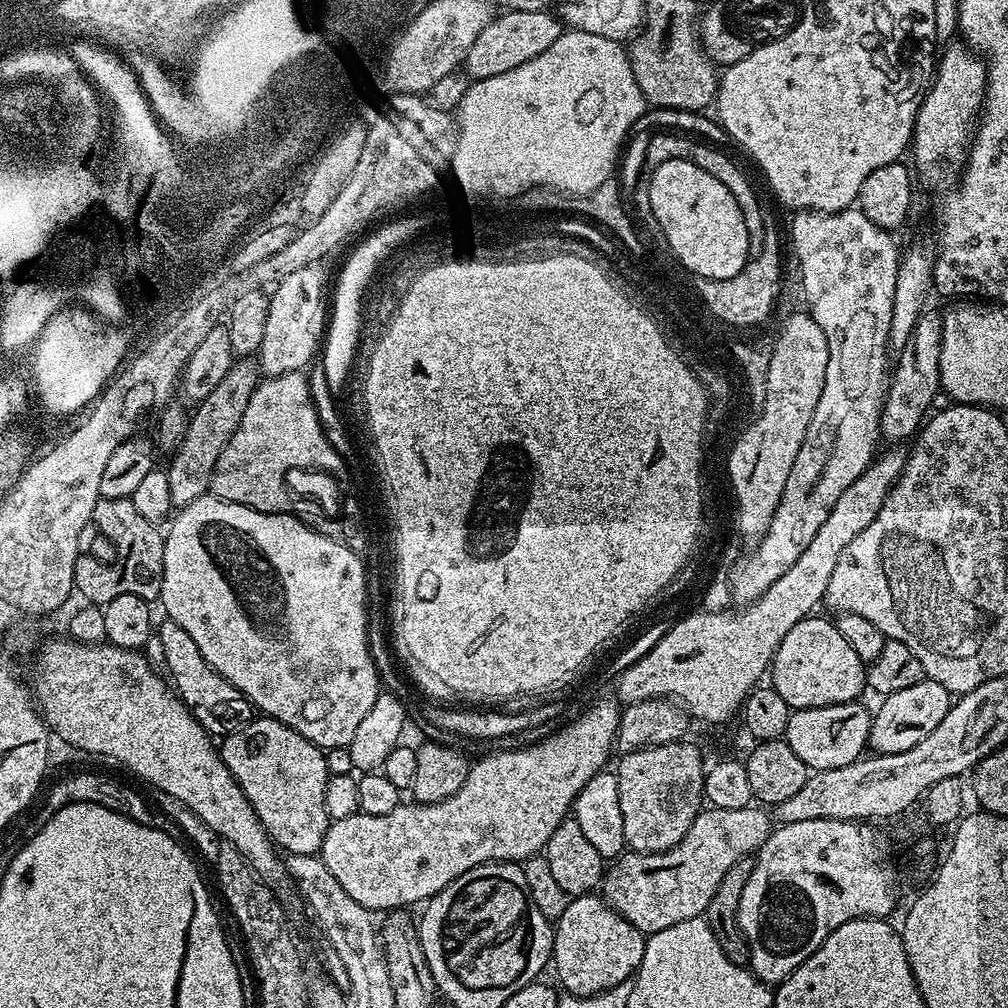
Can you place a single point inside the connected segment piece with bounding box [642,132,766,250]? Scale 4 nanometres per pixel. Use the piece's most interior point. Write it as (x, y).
(664, 147)

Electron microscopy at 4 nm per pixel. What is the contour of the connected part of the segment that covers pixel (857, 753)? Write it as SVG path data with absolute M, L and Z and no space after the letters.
M863 703L831 704L821 708L797 708L793 711L784 731L790 750L806 762L809 770L821 772L834 770L838 766L850 766L850 762L861 759L868 745L868 732L871 730L871 711L863 708Z

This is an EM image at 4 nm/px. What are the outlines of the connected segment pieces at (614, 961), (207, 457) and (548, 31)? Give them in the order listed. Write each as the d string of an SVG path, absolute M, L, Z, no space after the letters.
M589 894L586 896L573 896L569 899L566 910L562 910L562 918L555 921L554 931L552 934L552 959L551 963L556 964L556 976L560 979L559 987L563 989L565 993L576 996L590 996L596 995L602 991L608 991L611 987L618 986L620 982L624 982L626 979L635 977L636 969L639 968L642 961L644 961L644 942L646 936L645 933L638 931L634 926L630 926L630 922L626 922L626 918L622 918L615 910L608 905L607 900L600 894Z
M237 359L231 370L218 382L218 386L210 390L208 397L191 409L188 428L171 453L172 461L166 465L170 498L177 509L185 508L187 504L194 502L194 498L205 495L209 491L214 466L226 442L240 425L242 414L246 412L246 402L250 400L250 394L261 379L262 373L255 359Z
M504 12L497 15L474 38L462 61L463 71L472 78L494 78L494 74L506 74L514 66L522 66L530 58L548 50L560 37L562 21L559 15L548 12Z

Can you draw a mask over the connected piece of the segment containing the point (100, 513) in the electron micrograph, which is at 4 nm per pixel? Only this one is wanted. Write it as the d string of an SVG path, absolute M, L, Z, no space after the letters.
M101 498L92 511L95 523L100 523L103 535L111 538L118 552L116 565L120 568L120 588L128 588L128 594L138 594L152 602L162 590L162 566L164 565L164 536L161 529L142 518L132 500Z

